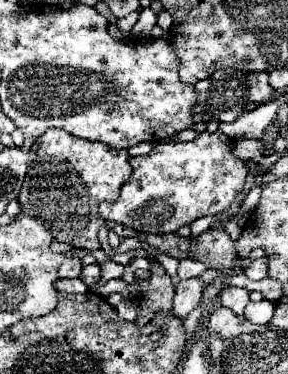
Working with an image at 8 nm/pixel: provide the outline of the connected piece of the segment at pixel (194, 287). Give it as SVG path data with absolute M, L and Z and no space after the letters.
M187 279L179 281L175 289L175 299L173 299L173 309L171 315L177 319L185 319L201 301L201 293L205 289L205 283L201 279Z

